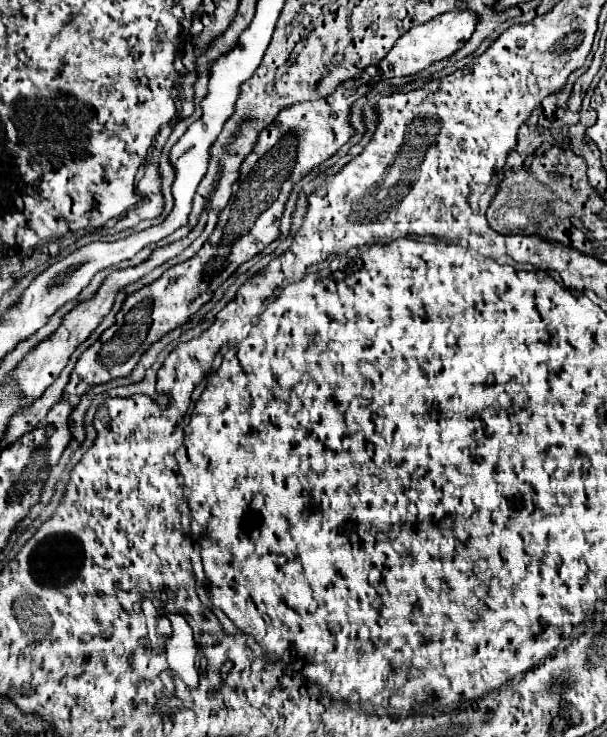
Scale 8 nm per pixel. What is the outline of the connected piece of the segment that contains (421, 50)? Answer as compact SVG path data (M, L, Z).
M463 10L463 12L445 12L417 28L411 28L405 36L401 36L397 40L397 44L391 48L393 54L393 76L411 76L417 74L419 70L451 56L455 50L463 48L463 44L469 40L469 36L475 32L479 18L475 12L471 10Z

